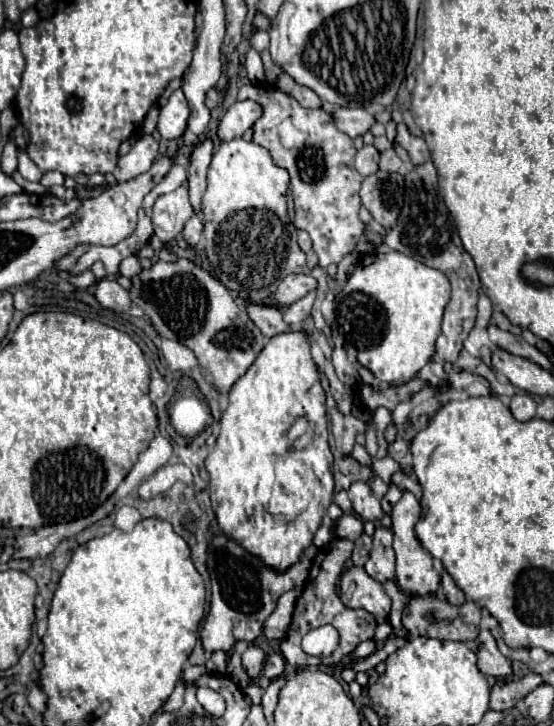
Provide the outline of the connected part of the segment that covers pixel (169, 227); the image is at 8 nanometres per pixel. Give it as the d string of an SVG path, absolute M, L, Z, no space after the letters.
M182 185L176 191L160 195L152 207L154 235L168 245L184 227L184 223L194 215L188 201L188 187Z

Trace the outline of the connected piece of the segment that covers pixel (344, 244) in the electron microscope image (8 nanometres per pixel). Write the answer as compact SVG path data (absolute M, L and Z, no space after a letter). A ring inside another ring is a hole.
M242 85L238 89L238 99L252 99L262 107L262 117L254 123L252 141L268 149L272 161L290 173L290 189L296 211L294 225L308 231L312 237L320 267L340 263L340 259L352 253L358 241L364 239L364 223L358 217L358 191L364 177L354 169L354 141L332 123L332 115L328 115L324 109L306 109L292 95L286 95L276 87L266 89L256 85ZM286 117L292 117L294 125L308 133L308 141L302 149L284 149L280 145L276 129Z

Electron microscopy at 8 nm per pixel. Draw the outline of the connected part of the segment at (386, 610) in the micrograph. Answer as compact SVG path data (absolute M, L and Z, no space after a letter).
M350 567L340 579L340 599L348 609L366 609L384 623L390 615L390 597L382 583L376 583L364 567Z

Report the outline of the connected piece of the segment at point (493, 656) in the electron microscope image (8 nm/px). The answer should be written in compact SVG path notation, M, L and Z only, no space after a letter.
M480 631L478 643L480 643L480 647L478 647L478 669L484 675L506 677L512 673L510 661L498 651L496 639L492 637L490 631Z

